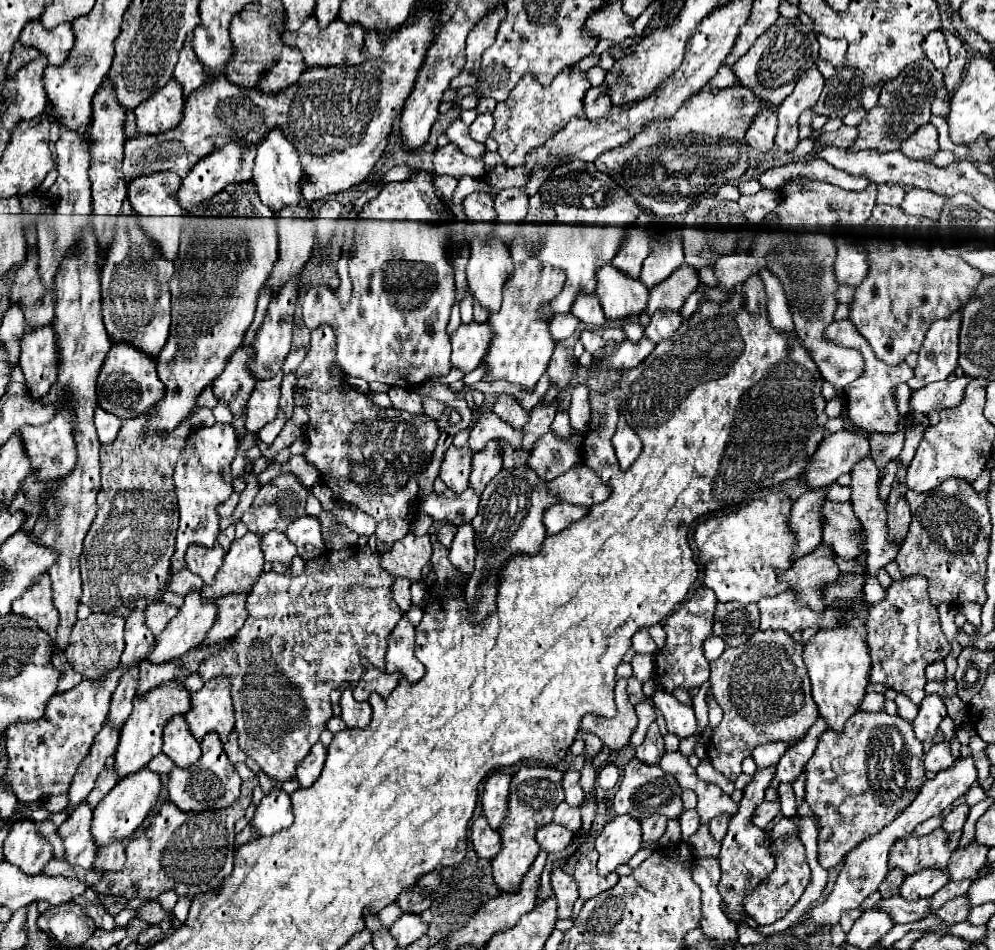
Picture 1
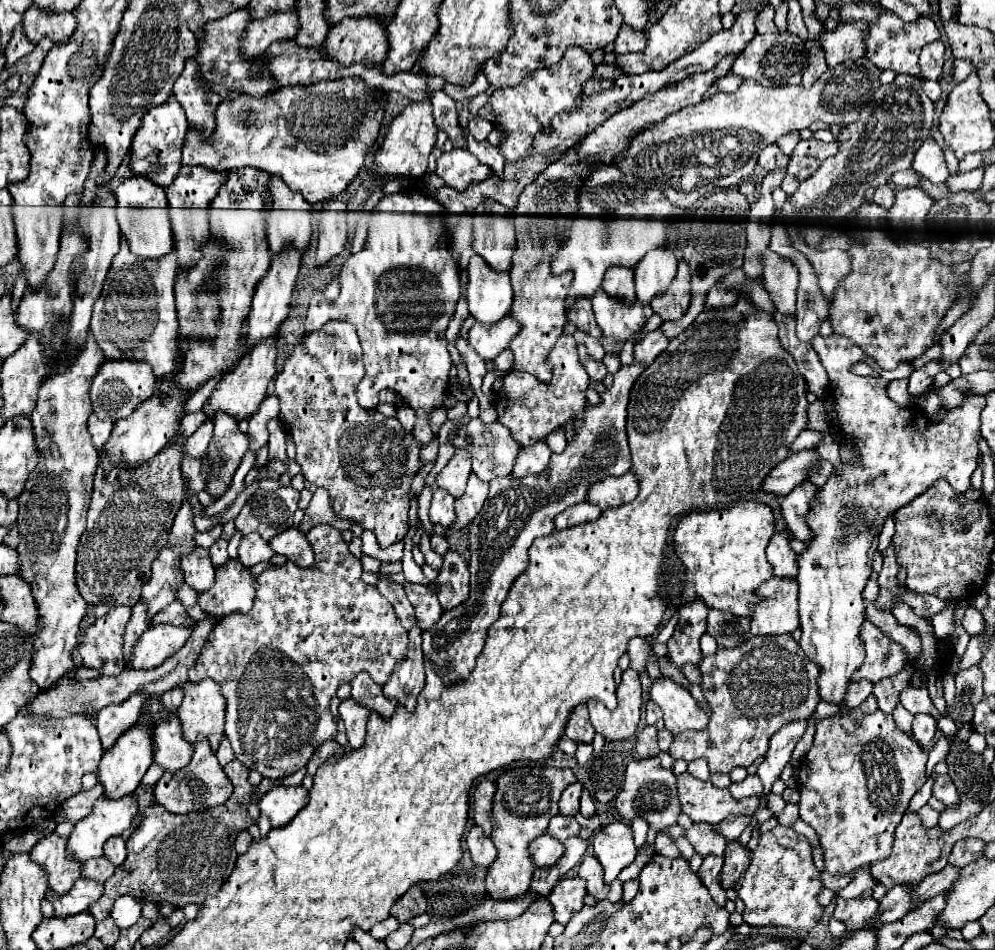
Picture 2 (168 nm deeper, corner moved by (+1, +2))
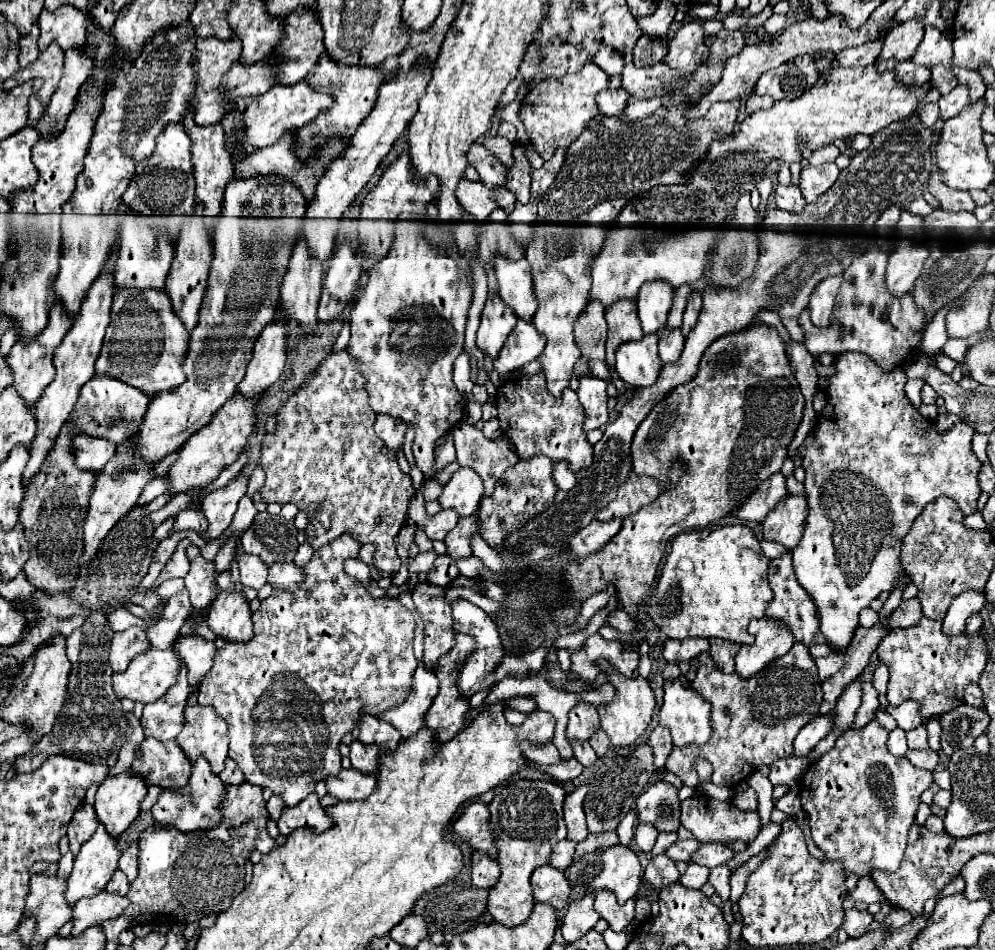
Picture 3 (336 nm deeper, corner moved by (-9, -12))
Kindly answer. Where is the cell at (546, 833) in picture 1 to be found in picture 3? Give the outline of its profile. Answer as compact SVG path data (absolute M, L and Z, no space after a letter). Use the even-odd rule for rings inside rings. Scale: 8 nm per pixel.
M550 864L538 866L530 878L534 888L536 902L548 902L556 910L562 910L568 904L570 894L570 882L564 876L564 870L554 868Z

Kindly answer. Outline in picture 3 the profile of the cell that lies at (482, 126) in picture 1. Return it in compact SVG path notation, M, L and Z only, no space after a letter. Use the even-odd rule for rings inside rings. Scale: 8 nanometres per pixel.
M484 136L482 144L484 144L484 148L486 148L490 154L494 154L504 166L510 166L510 164L512 164L512 148L514 148L514 144L508 142L506 138L500 138L500 136Z

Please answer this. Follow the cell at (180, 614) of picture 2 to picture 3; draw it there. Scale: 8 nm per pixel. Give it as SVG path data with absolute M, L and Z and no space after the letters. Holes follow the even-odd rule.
M190 634L190 636L180 636L176 638L174 648L182 656L186 668L188 668L188 680L192 686L198 686L202 676L210 670L216 644L212 640L204 640L202 636Z

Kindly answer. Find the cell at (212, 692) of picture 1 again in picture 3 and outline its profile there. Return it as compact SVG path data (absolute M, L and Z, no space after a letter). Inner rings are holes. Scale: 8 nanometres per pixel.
M186 706L184 726L176 742L188 754L190 762L202 754L216 774L224 770L224 760L228 756L228 724L212 706Z

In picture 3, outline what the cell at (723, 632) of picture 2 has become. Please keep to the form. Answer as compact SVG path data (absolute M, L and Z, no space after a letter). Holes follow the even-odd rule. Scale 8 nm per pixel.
M710 638L708 654L712 656L712 660L718 668L724 668L724 672L734 672L734 656L736 656L738 648L740 648L738 644L726 642L722 638Z

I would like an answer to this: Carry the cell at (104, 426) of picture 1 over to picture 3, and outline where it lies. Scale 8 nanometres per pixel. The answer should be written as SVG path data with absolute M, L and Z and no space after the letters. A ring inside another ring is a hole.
M78 434L74 440L74 454L80 468L90 468L92 472L100 472L104 464L114 456L116 444L104 438Z

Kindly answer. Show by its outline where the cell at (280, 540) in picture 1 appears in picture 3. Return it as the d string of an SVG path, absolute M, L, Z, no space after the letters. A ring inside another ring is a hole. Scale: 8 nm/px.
M254 554L240 556L240 582L244 586L260 590L266 584L266 578L268 578L268 566L262 562L262 558Z

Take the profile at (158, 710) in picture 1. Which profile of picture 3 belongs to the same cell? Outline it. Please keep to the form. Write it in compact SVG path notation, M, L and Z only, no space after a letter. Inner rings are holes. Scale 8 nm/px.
M126 770L108 776L96 794L96 816L112 836L120 836L140 814L140 804L148 794L148 784L142 776Z

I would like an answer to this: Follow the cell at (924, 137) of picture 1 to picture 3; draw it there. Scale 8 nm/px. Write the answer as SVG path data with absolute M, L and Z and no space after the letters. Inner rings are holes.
M934 170L932 176L930 176L930 182L928 182L928 192L940 202L942 210L948 210L948 212L960 212L960 210L968 210L968 212L974 212L976 204L974 200L970 198L970 194L966 190L954 190L954 188L948 188L942 180L942 170Z

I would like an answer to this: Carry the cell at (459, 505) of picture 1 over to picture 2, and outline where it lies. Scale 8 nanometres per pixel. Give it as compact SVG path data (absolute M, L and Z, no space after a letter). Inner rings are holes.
M436 488L434 496L432 496L432 506L430 506L430 522L450 528L454 524L454 518L456 518L454 498L446 490Z

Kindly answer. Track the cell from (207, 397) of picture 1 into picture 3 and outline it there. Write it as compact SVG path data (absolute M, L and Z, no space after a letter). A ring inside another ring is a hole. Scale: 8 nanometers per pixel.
M167 474L151 480L144 488L142 494L138 498L136 505L142 506L150 503L156 497L162 495L166 490L168 481Z

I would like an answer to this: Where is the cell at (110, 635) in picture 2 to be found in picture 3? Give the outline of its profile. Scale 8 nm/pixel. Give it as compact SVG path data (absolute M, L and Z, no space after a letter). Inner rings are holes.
M128 628L124 632L116 632L110 644L110 666L114 672L124 672L134 660L134 656L146 652L150 648L146 640L146 632L140 628Z

